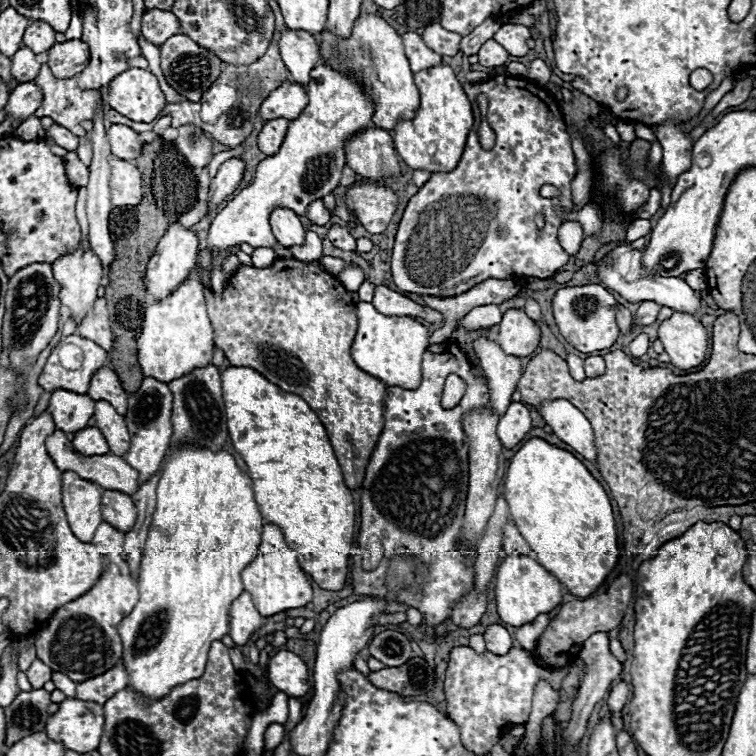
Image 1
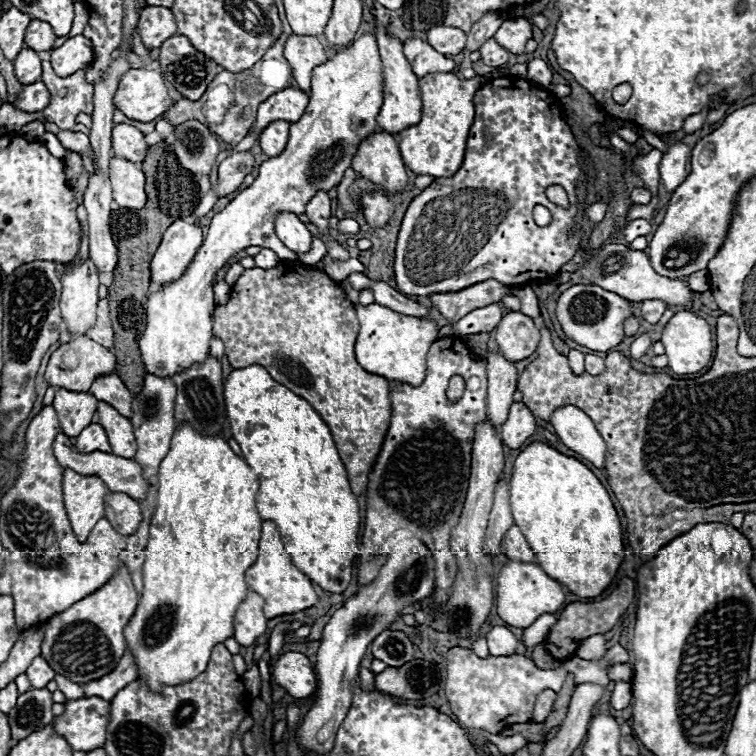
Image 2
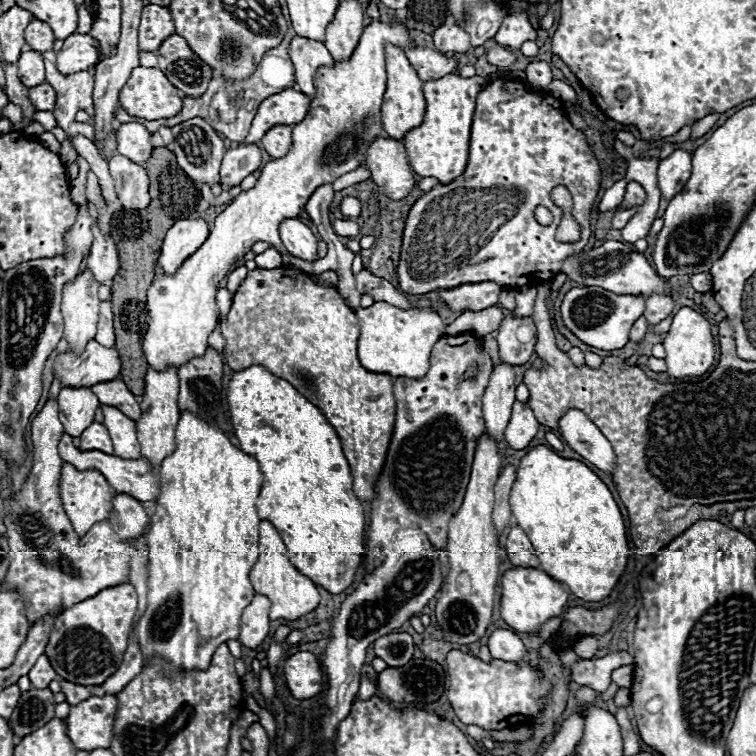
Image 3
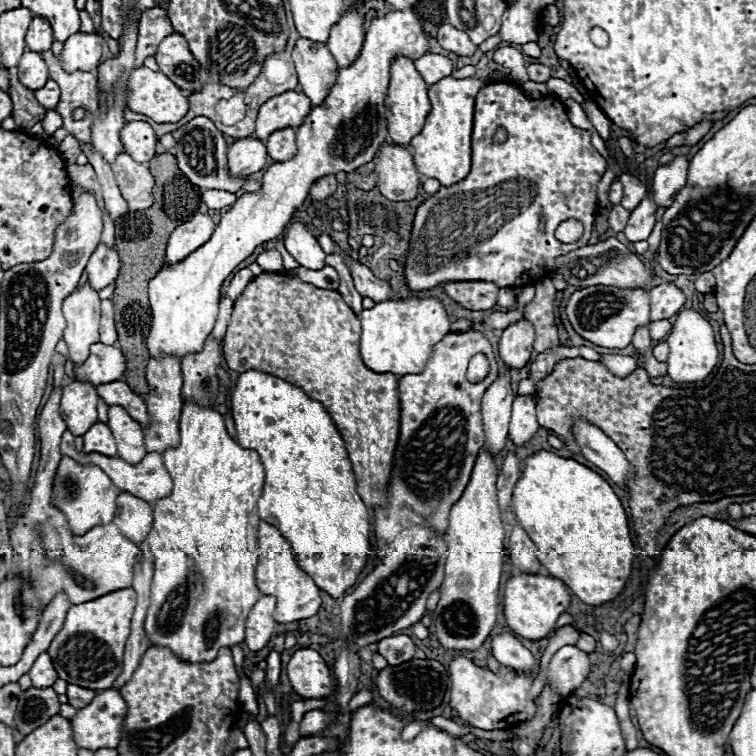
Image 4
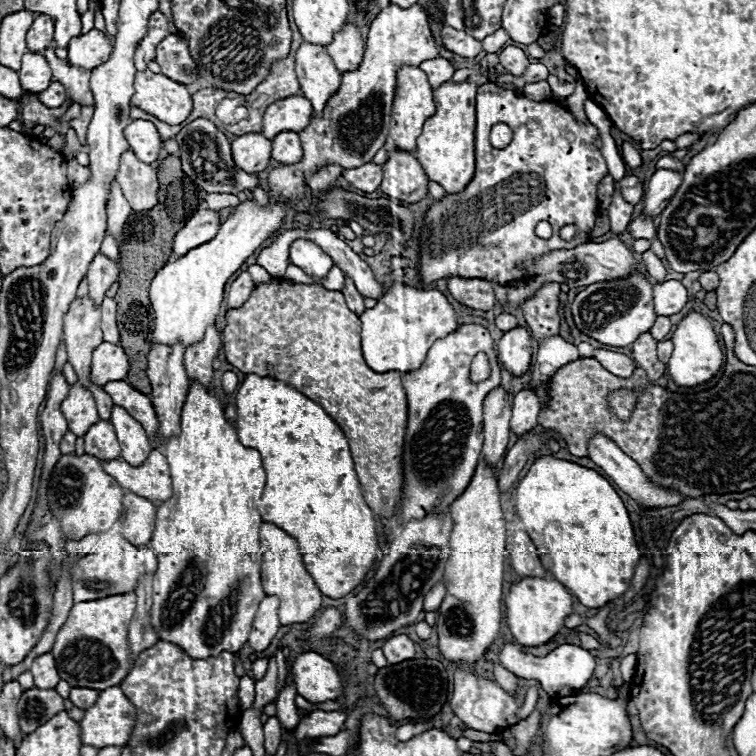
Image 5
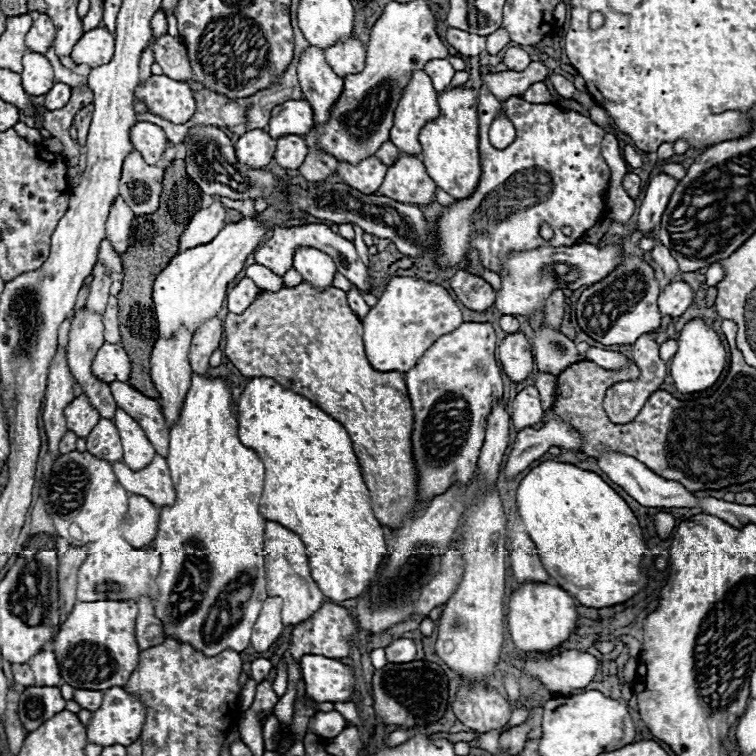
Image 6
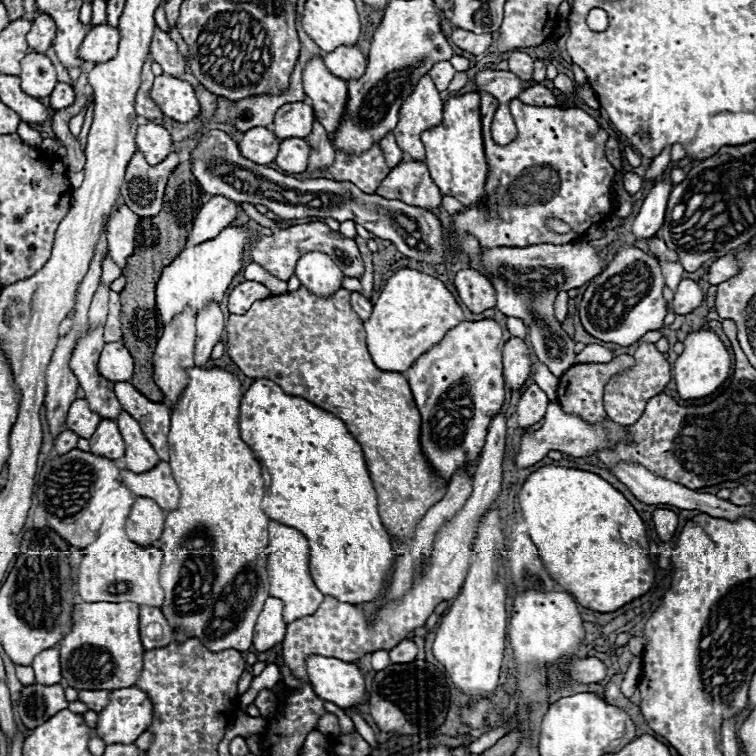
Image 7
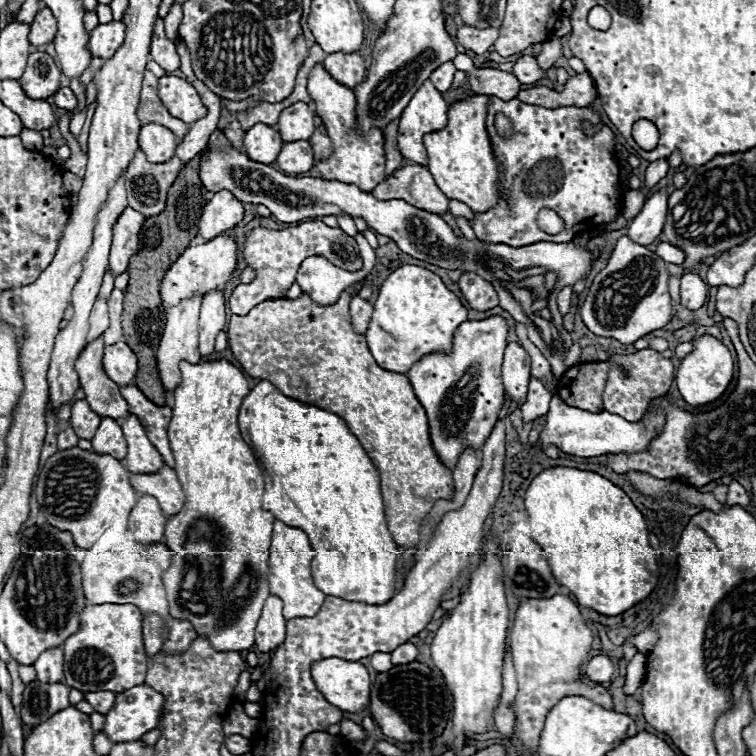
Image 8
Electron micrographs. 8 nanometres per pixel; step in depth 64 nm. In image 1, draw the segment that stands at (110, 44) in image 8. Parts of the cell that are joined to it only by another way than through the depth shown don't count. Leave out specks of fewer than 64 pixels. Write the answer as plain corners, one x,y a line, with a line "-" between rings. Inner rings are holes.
66,40
62,44
54,44
48,50
48,66
58,78
70,78
82,72
88,60
90,60
90,48
82,40

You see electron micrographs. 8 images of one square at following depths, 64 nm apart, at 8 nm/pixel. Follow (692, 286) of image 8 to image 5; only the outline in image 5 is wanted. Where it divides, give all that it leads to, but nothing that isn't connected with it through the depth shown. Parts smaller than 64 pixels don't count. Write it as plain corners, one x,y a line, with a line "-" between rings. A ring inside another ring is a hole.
678,280
654,286
654,310
658,316
678,314
688,302
688,290

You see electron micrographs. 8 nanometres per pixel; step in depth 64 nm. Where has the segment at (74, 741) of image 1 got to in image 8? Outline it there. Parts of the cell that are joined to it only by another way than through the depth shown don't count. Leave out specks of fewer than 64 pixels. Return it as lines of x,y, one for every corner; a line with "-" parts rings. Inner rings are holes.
134,686
126,692
116,694
116,704
114,708
106,714
106,724
104,732
110,736
110,740
140,740
146,732
154,730
162,718
164,712
164,696
156,692
152,686

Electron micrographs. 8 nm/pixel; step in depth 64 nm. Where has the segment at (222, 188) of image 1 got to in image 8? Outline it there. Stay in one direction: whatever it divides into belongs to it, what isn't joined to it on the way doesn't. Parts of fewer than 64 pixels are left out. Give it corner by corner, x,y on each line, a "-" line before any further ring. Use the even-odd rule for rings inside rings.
256,124
248,128
244,136
244,152
260,164
272,164
278,158
284,140
278,130
268,124

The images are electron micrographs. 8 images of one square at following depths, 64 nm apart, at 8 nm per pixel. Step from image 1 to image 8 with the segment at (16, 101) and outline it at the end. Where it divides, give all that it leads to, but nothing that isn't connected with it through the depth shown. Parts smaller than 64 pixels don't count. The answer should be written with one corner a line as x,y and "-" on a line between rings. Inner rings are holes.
62,86
62,88
54,94
54,104
56,104
58,108
64,108
64,110
74,110
76,104
78,104
78,100
76,100
74,92
72,92
68,86

